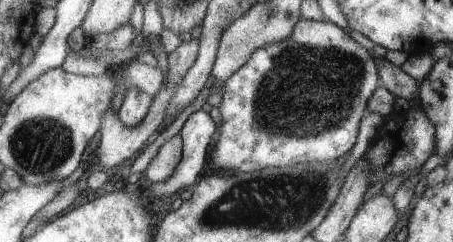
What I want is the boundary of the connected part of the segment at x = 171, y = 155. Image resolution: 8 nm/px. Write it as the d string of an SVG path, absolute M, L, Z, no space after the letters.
M180 135L168 139L154 159L152 159L148 169L146 169L146 177L152 184L165 183L172 177L180 164L183 155L183 142Z

